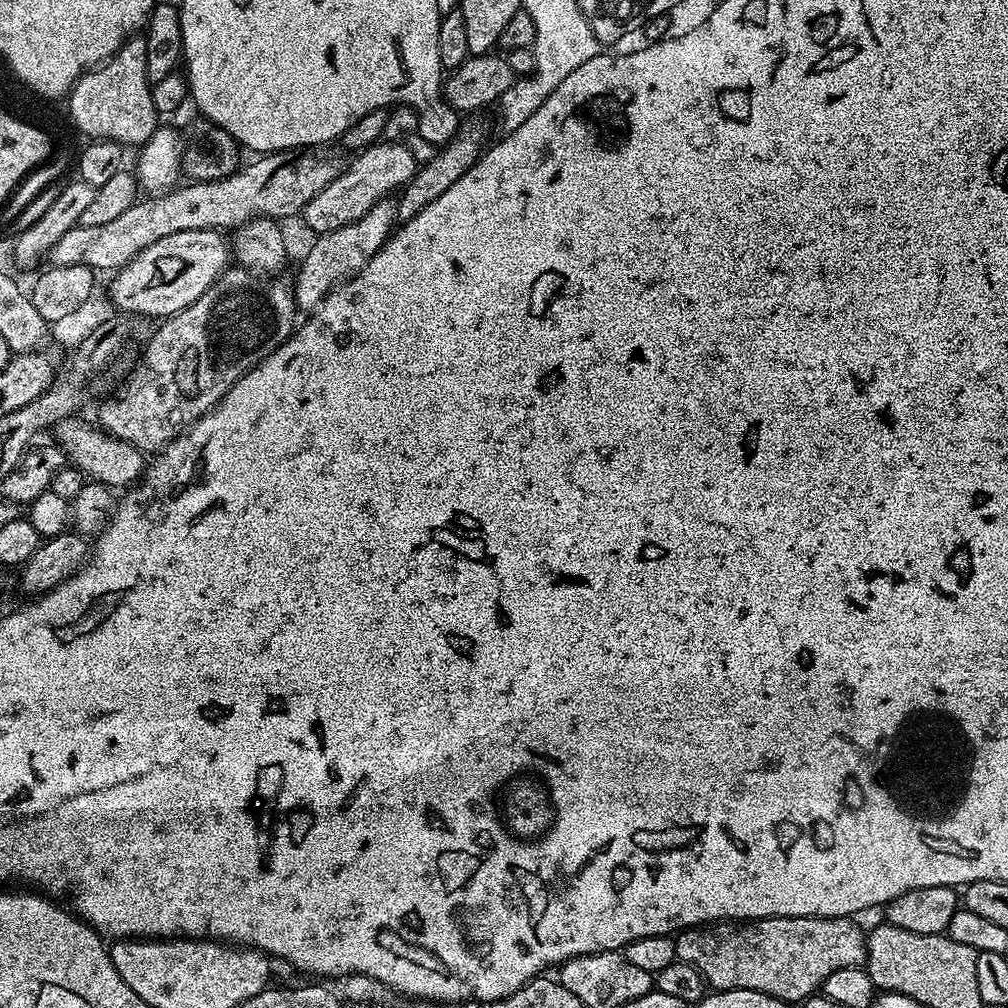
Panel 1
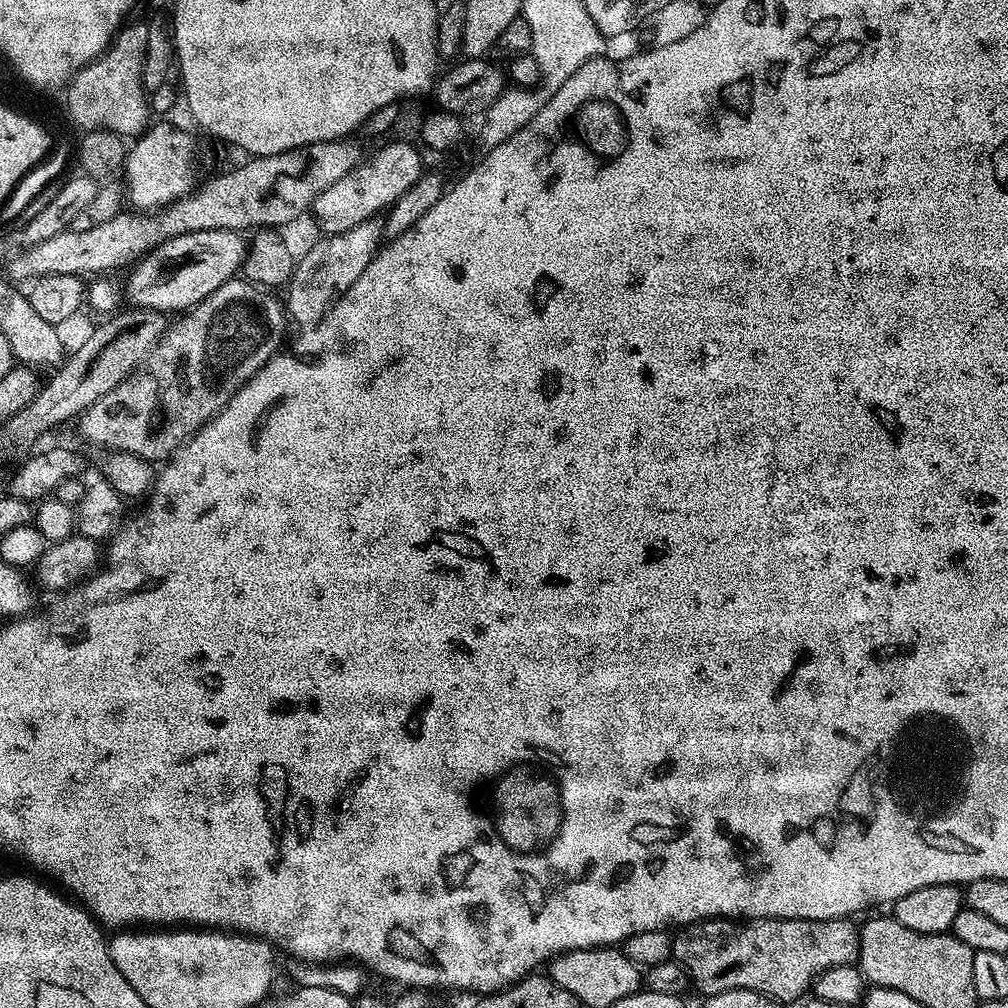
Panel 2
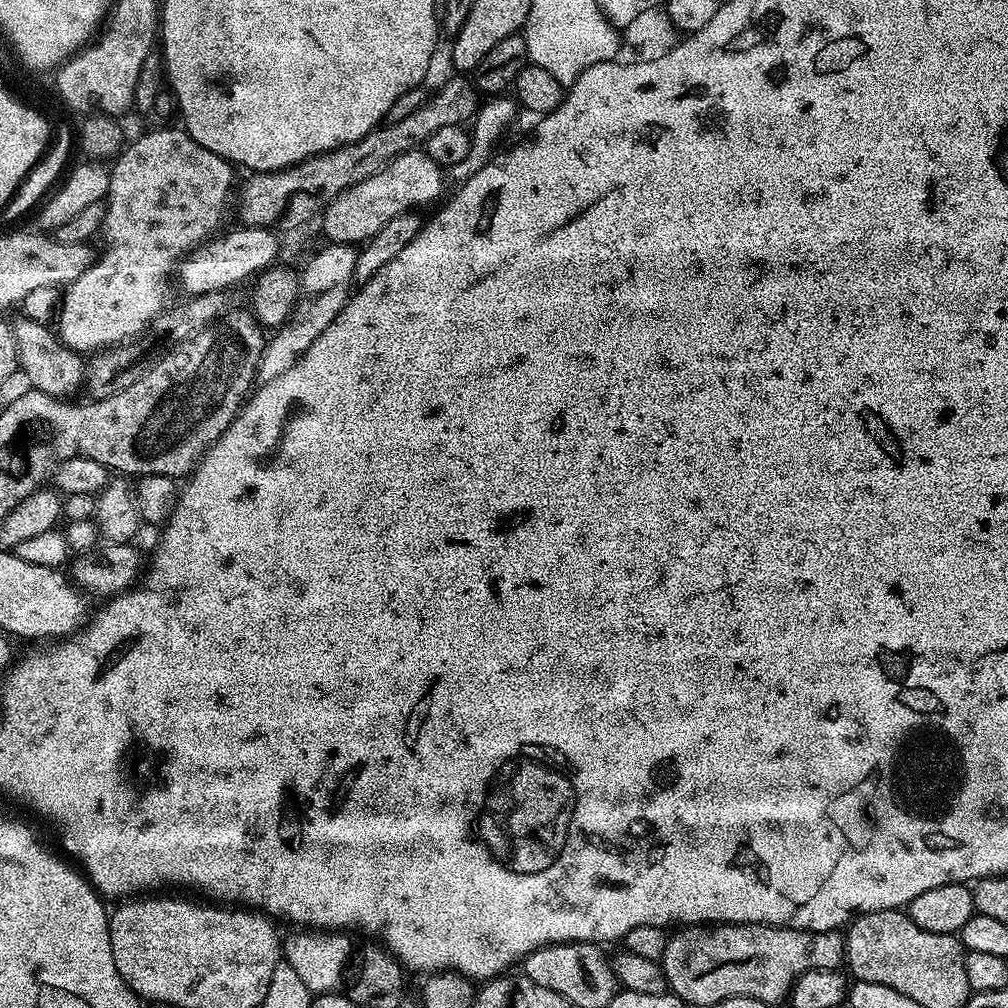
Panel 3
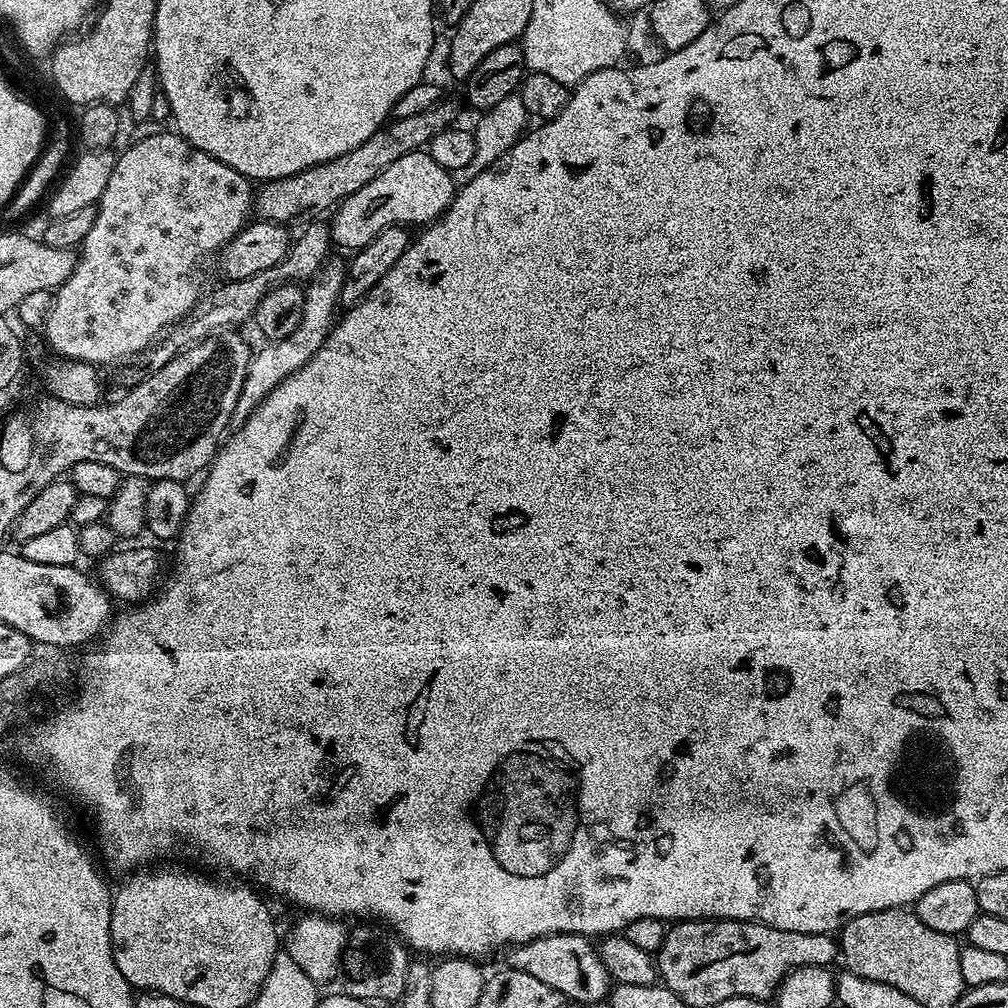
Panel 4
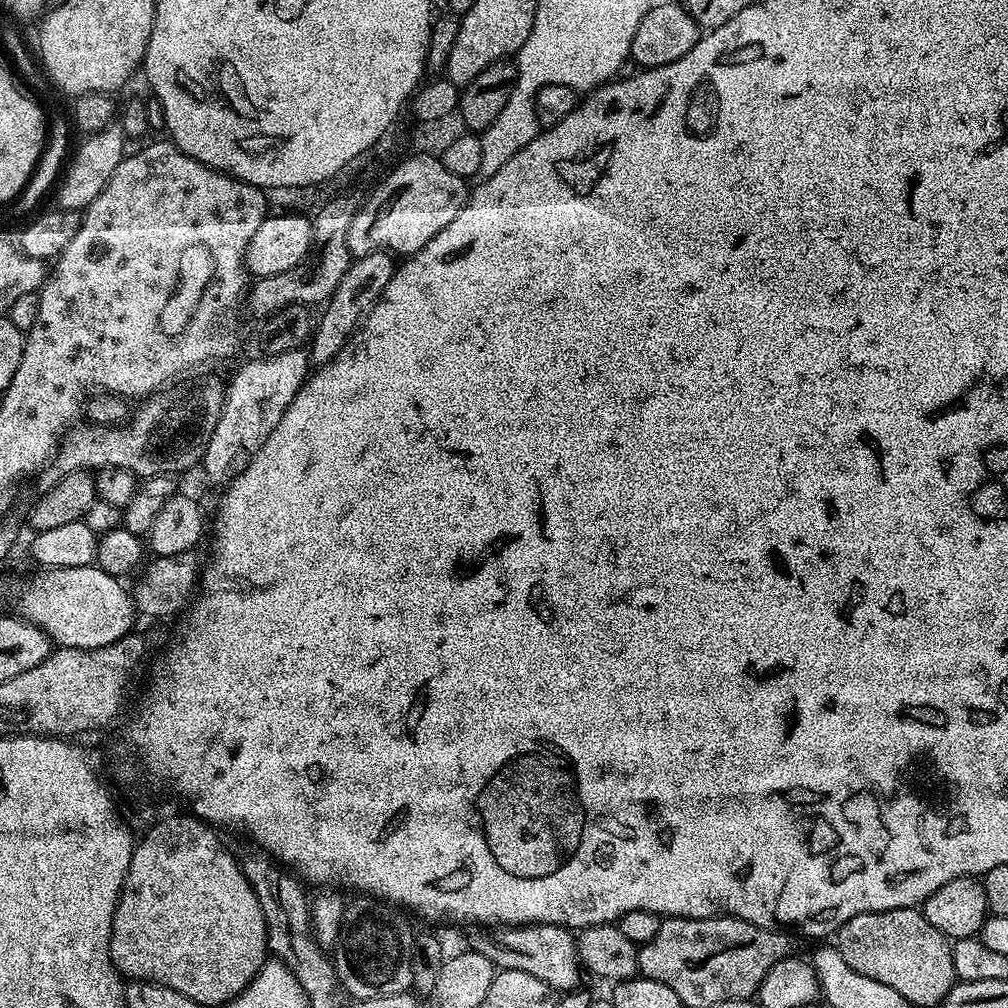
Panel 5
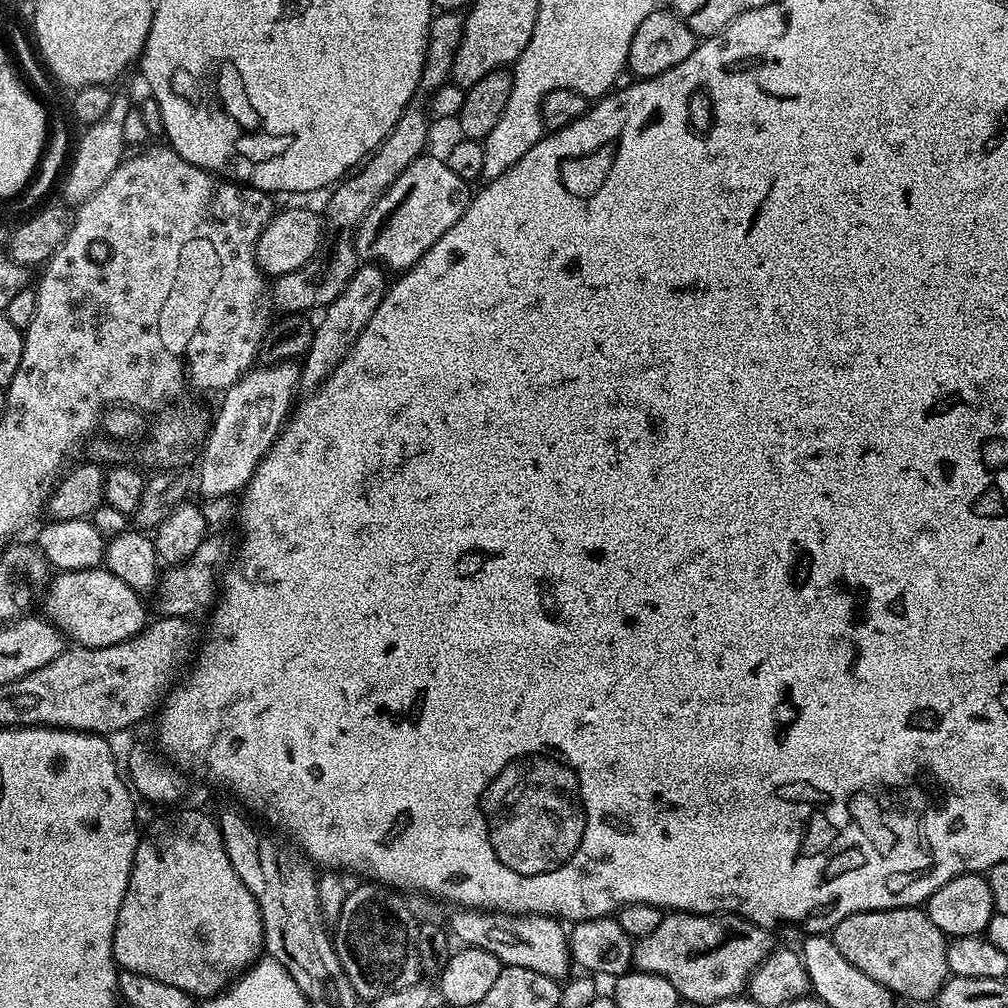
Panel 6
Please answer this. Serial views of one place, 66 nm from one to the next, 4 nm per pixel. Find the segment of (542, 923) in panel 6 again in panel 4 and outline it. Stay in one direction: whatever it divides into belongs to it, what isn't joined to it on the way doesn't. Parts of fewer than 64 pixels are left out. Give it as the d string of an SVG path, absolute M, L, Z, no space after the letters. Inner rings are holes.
M559 932L553 936L539 936L525 944L509 947L507 967L522 970L538 982L546 982L558 990L565 1001L577 1000L580 1004L596 1004L605 999L610 992L610 977L606 966L602 966L599 951L590 945L589 937L576 936L572 932Z

